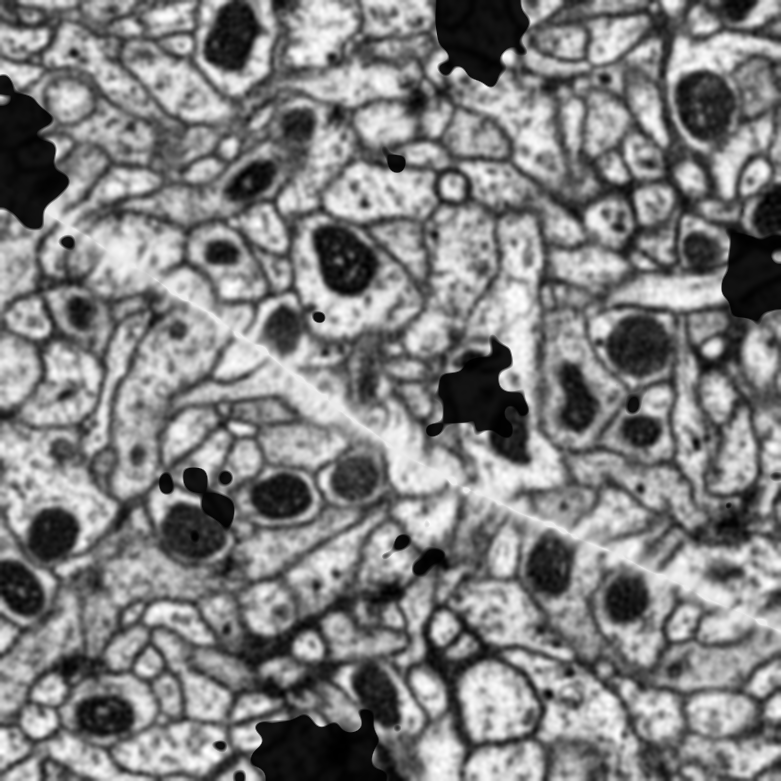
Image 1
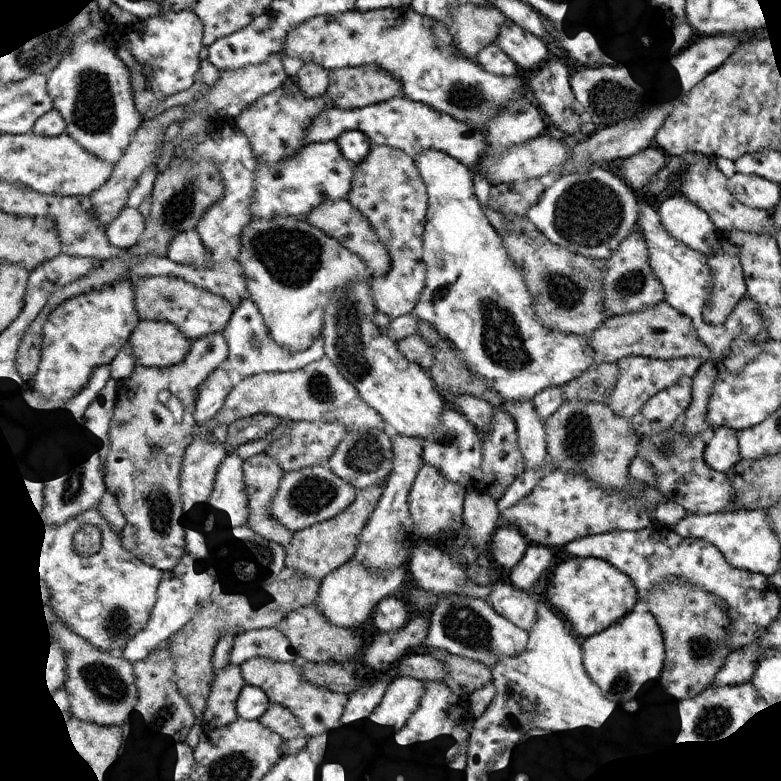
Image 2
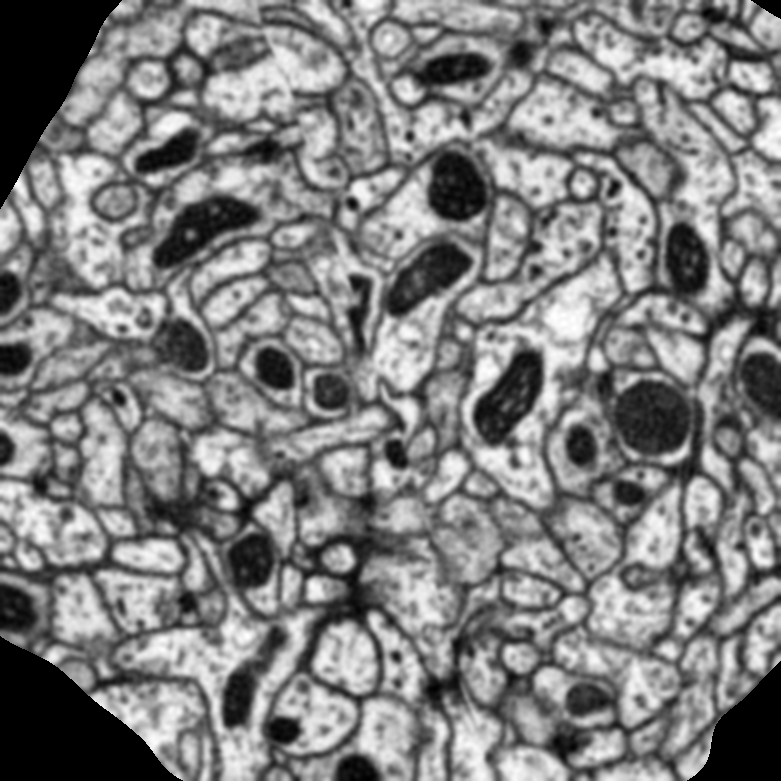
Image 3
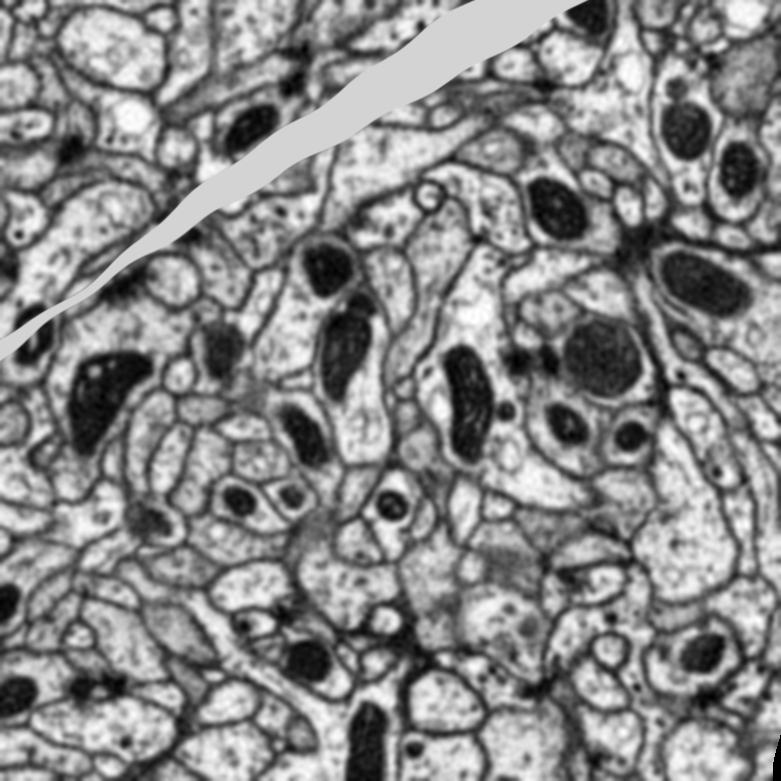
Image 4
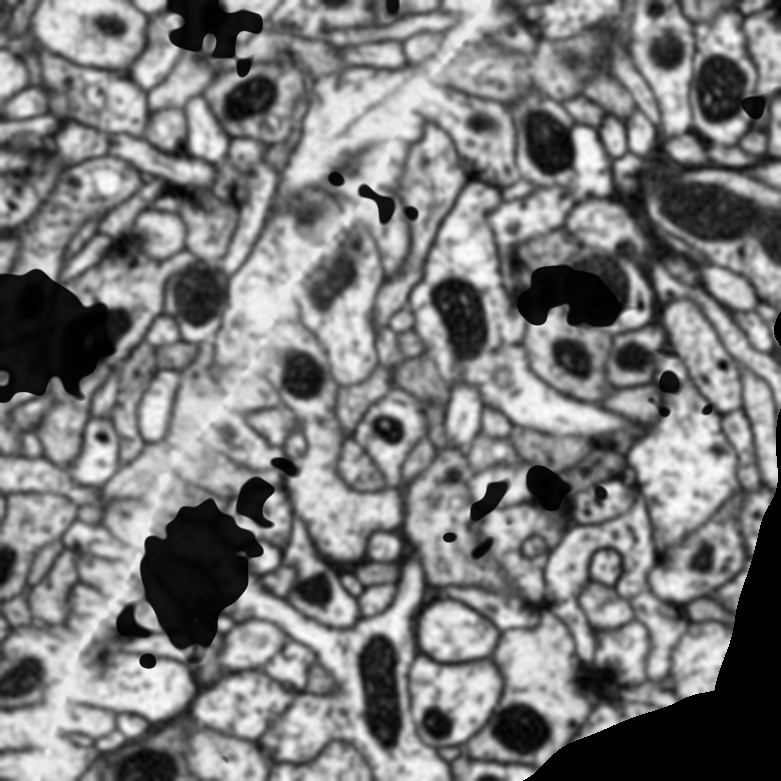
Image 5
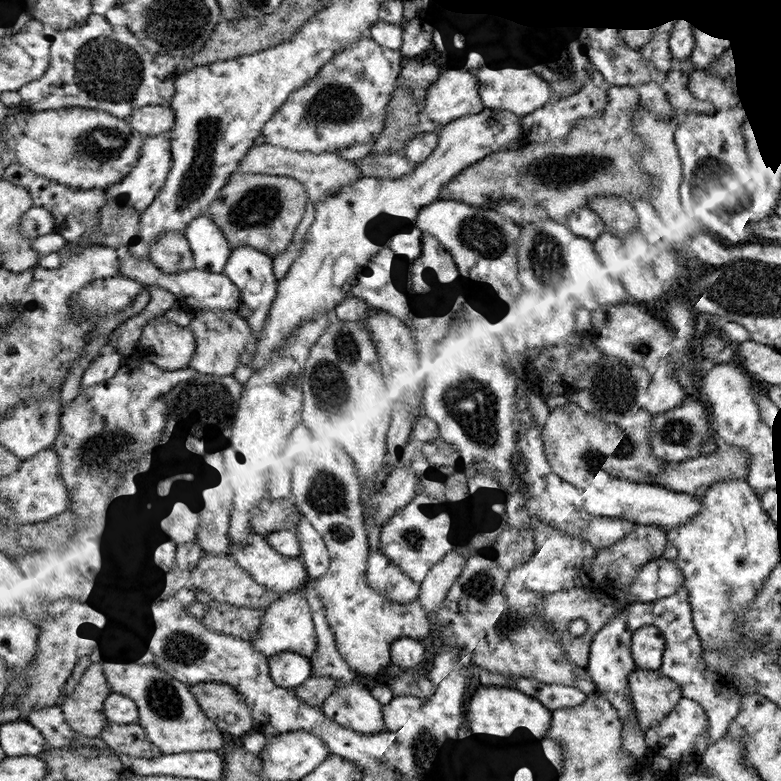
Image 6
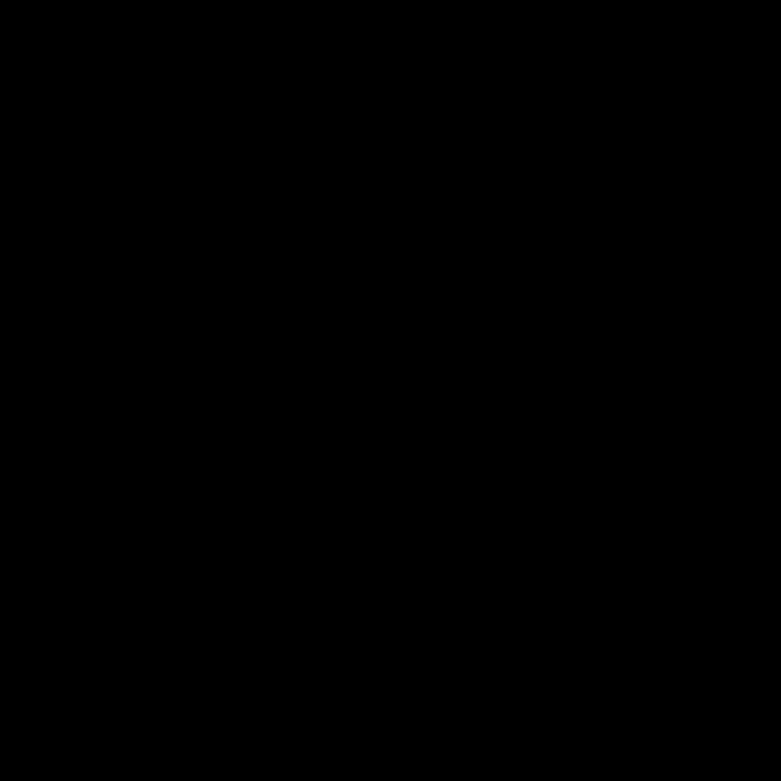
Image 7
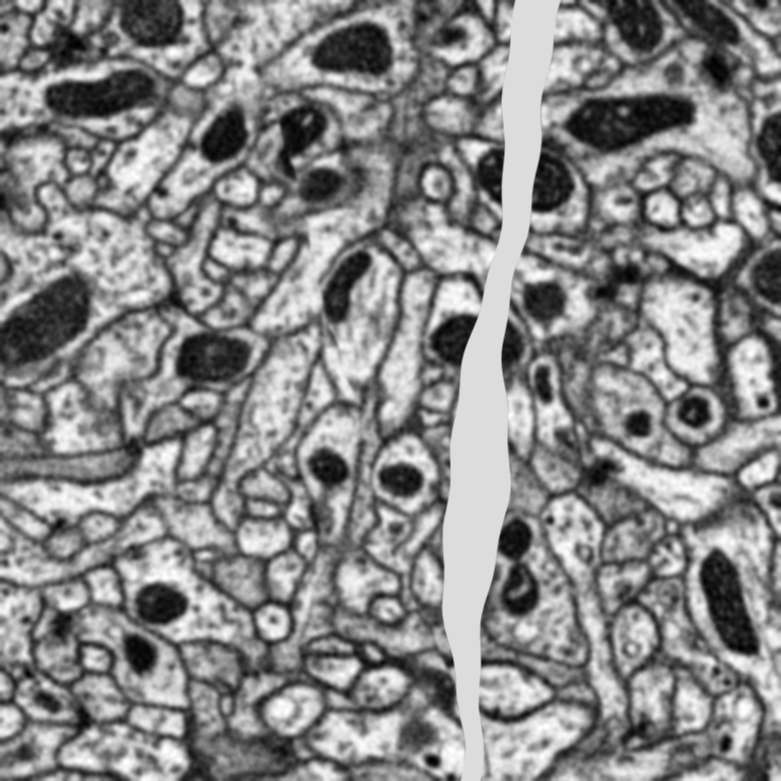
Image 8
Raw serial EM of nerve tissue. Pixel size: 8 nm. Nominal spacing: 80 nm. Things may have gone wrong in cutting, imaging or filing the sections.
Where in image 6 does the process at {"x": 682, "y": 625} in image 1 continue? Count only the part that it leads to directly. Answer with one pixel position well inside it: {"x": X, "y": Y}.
{"x": 649, "y": 644}

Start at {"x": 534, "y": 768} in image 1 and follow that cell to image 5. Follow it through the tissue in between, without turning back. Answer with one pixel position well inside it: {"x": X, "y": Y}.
{"x": 451, "y": 703}

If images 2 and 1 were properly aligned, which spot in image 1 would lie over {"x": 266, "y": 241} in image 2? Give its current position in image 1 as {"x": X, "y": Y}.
{"x": 331, "y": 239}

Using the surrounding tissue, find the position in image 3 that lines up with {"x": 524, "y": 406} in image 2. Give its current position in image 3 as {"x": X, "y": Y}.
{"x": 458, "y": 468}

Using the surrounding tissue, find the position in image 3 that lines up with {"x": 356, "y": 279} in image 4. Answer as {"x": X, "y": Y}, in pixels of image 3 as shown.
{"x": 476, "y": 216}

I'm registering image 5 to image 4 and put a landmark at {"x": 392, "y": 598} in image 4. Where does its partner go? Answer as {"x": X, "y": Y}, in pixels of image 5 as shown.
{"x": 394, "y": 527}

